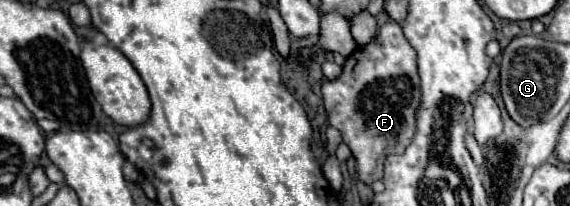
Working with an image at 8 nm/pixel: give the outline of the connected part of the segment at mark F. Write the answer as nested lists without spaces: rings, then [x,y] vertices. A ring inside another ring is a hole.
[[[387,21],[377,37],[353,51],[343,65],[343,73],[323,83],[325,111],[333,127],[343,135],[353,157],[357,159],[357,179],[371,183],[377,159],[385,155],[401,155],[417,133],[417,111],[421,107],[421,87],[417,73],[417,53],[405,39],[395,21]]]

